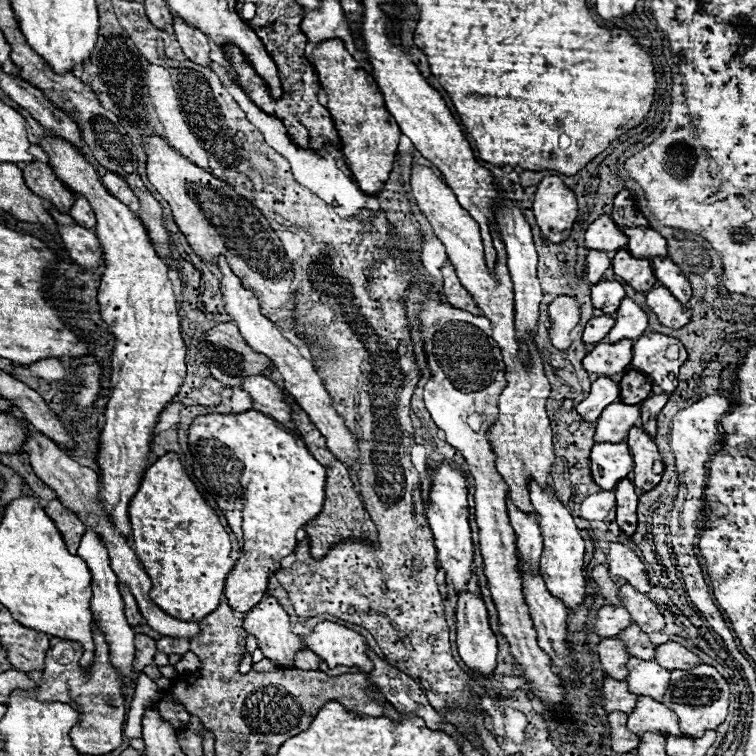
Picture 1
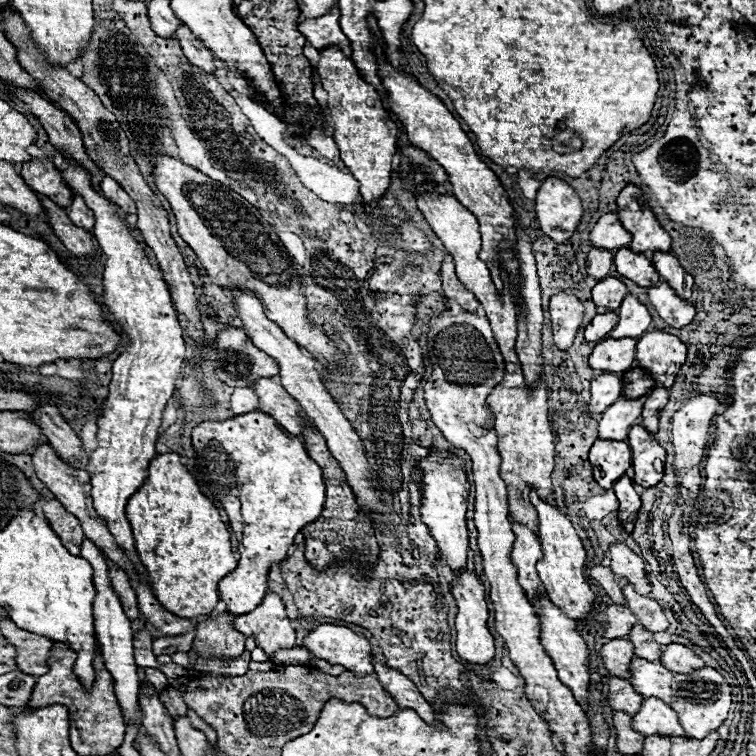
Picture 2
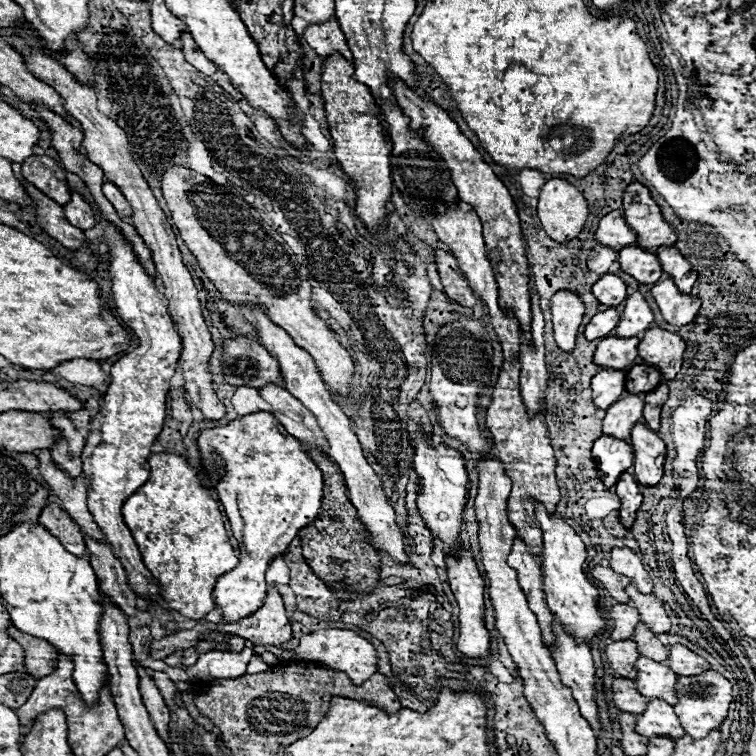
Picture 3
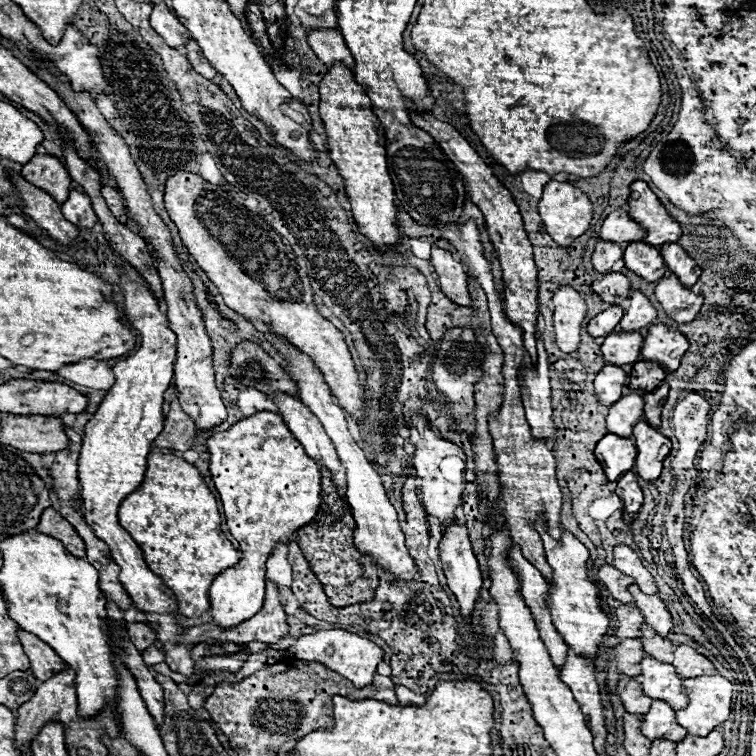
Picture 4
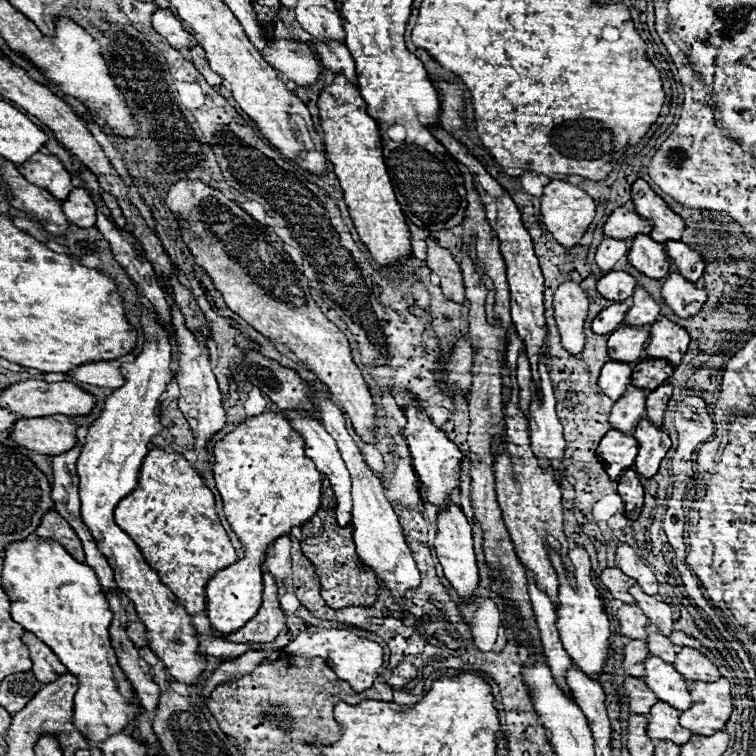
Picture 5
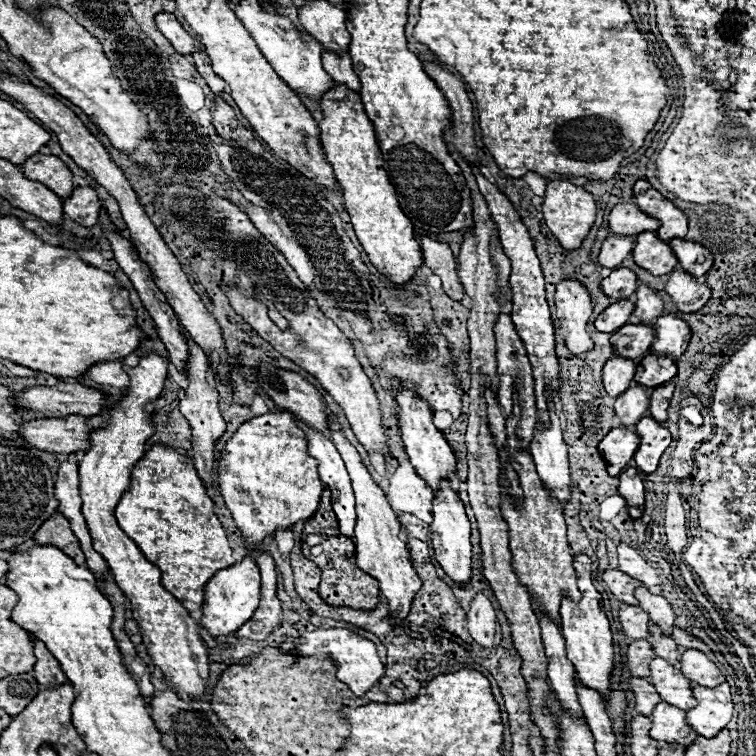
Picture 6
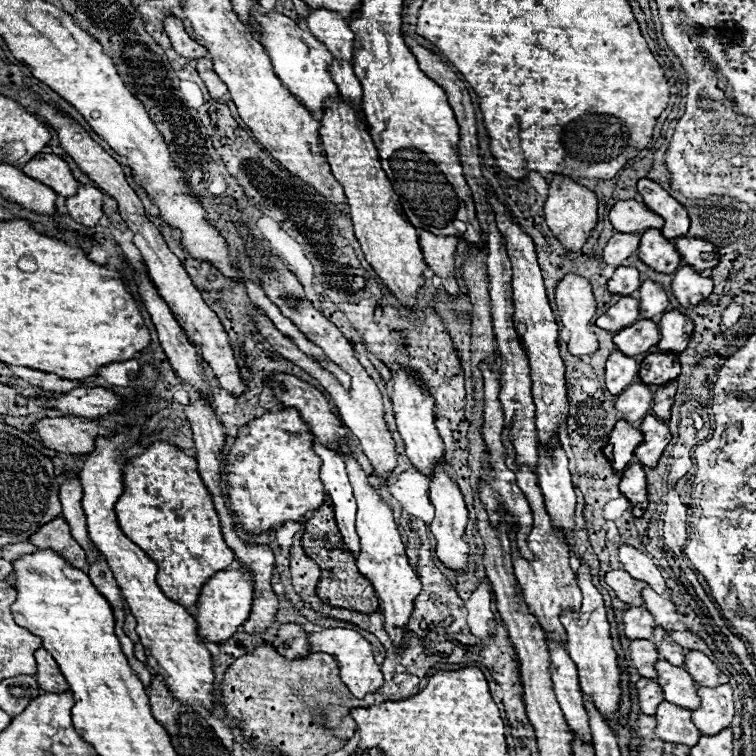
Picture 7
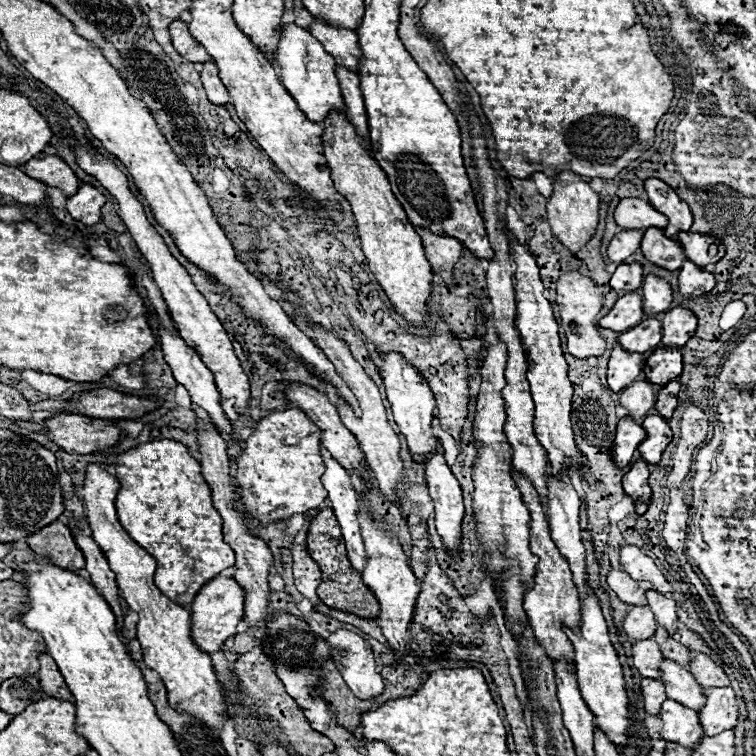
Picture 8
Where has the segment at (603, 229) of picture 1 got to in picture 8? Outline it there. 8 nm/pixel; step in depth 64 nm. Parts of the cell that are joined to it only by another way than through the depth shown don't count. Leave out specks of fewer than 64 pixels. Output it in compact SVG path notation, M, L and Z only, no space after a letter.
M624 198L614 210L614 220L618 226L632 228L664 228L668 218L660 214L650 202L642 198Z

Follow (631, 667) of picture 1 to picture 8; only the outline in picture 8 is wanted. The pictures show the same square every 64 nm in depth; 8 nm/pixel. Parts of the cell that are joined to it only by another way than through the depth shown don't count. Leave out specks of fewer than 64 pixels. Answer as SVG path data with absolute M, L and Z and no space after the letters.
M664 660L660 670L660 680L666 684L666 694L670 700L676 700L694 710L700 710L700 706L704 706L704 688L696 682L690 670L678 666L672 660Z

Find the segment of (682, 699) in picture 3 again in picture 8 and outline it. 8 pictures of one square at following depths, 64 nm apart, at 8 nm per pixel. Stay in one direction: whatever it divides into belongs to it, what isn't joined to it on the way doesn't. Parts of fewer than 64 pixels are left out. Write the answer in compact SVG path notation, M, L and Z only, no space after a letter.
M730 686L704 688L704 696L708 702L698 714L700 714L700 724L706 736L716 736L722 730L734 728L740 716L740 708L738 708L734 690Z

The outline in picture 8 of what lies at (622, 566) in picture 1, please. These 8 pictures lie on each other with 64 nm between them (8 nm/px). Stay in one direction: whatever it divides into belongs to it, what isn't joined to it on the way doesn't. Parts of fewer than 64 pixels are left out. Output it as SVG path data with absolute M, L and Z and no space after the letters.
M630 544L622 546L620 548L620 564L624 566L624 572L630 574L630 578L634 578L638 582L652 582L654 590L660 594L672 592L672 584L664 578L662 570L638 546L630 546Z

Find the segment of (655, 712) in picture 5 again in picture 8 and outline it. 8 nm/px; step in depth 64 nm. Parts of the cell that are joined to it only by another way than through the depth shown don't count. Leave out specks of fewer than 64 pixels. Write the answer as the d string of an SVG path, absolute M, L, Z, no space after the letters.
M666 700L660 716L664 720L662 738L666 742L676 742L676 744L688 746L688 748L696 748L702 742L704 730L698 722L696 710L686 708L674 700Z

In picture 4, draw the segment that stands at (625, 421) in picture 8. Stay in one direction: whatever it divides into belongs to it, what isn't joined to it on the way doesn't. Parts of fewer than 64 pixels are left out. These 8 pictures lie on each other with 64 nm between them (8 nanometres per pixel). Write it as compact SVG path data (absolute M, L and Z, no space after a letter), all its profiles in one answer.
M606 434L594 450L600 464L604 464L604 474L610 482L616 482L624 472L628 472L636 462L636 444L632 438L616 438L616 434Z

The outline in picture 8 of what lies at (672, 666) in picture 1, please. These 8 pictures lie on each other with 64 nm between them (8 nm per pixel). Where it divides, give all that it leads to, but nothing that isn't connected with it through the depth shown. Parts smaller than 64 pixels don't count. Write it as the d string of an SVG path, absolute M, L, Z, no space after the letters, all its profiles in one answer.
M698 654L696 658L692 658L688 670L702 686L730 686L730 678L724 674L724 670L706 654Z

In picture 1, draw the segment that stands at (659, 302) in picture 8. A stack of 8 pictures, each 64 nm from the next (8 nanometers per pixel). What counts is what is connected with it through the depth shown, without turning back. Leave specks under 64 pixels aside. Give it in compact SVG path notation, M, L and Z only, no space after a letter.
M624 298L620 308L616 310L616 326L610 330L608 338L610 342L618 342L624 338L638 340L646 328L648 328L646 312L632 298Z

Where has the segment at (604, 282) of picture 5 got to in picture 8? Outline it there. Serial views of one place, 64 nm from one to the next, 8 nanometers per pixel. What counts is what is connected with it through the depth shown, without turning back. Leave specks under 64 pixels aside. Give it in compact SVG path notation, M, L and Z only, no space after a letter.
M632 262L632 264L620 264L616 268L616 272L612 274L610 286L614 290L624 290L624 292L634 292L636 288L640 288L644 282L644 272L642 272L642 264Z

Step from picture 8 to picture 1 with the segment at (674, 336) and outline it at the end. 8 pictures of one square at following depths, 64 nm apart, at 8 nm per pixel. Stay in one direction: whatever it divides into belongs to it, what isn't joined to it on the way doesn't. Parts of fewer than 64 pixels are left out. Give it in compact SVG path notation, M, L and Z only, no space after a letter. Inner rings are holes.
M654 332L654 334L642 336L640 340L636 340L632 352L634 352L632 366L636 370L646 374L656 386L660 386L668 394L676 388L674 374L686 362L686 348L682 346L680 340ZM670 346L678 346L680 348L678 358L674 358L674 360L670 360L666 356Z

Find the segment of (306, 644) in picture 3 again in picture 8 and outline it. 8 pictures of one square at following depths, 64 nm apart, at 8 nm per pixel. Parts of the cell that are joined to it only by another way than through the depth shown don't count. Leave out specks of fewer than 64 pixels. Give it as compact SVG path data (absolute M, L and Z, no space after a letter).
M336 630L326 638L326 642L332 646L334 664L354 696L362 700L378 698L384 690L384 682L376 672L376 662L372 650L366 648L366 642L350 630Z

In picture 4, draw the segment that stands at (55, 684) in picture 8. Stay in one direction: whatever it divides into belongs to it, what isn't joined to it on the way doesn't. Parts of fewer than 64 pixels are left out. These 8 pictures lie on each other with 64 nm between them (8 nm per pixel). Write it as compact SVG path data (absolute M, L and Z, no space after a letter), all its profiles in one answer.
M18 630L18 638L30 658L32 664L32 672L38 680L48 680L52 676L56 676L60 670L66 668L66 664L62 662L62 658L40 638L36 638L34 634L28 634L24 630Z

